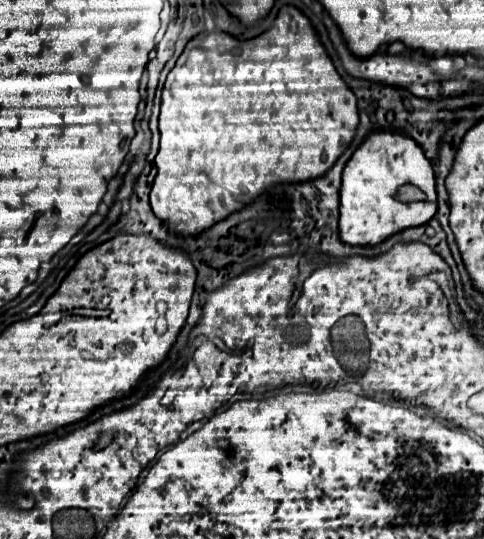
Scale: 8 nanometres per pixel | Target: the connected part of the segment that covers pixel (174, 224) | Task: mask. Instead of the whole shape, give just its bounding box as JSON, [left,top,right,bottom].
[151,6,357,236]

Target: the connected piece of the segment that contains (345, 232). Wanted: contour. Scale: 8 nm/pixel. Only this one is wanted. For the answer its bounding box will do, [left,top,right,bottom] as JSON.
[339,130,437,244]

